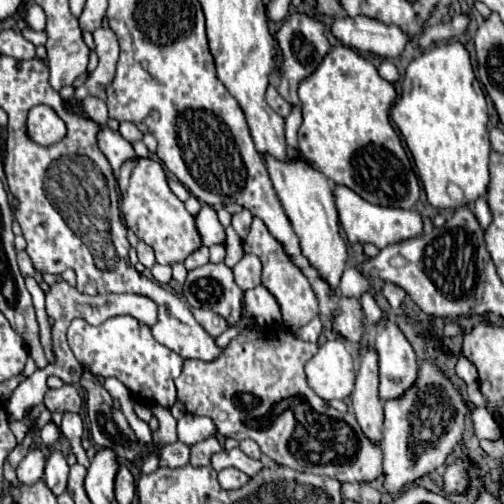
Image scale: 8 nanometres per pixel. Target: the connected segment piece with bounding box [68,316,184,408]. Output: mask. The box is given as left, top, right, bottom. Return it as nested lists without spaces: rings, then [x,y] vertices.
[[[116,316],[100,326],[74,320],[68,328],[68,344],[74,356],[88,366],[96,376],[114,376],[126,384],[136,400],[154,400],[164,408],[172,408],[176,402],[174,378],[180,376],[180,358],[152,336],[152,330],[140,324],[132,316]]]

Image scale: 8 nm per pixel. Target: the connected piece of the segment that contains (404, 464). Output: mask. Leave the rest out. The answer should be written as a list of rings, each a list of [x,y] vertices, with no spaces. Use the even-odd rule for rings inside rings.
[[[422,362],[418,382],[396,400],[384,404],[384,486],[396,494],[404,484],[438,468],[452,452],[464,432],[464,416],[468,406],[452,382],[434,366]]]

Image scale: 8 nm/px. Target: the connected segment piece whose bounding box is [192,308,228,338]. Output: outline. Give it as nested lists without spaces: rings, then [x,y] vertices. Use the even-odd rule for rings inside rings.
[[[196,308],[196,310],[192,310],[192,314],[194,314],[194,318],[198,320],[198,324],[212,336],[212,338],[218,338],[222,332],[226,332],[228,330],[228,322],[224,320],[224,318],[220,318],[216,312],[212,312],[212,310],[200,310],[200,308]]]

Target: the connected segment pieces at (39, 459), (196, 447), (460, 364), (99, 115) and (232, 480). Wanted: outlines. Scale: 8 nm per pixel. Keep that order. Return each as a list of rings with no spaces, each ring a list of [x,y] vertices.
[[[32,448],[28,452],[28,456],[20,462],[18,470],[16,470],[18,472],[18,480],[22,484],[26,484],[26,486],[32,486],[32,484],[40,482],[42,476],[44,476],[44,466],[46,466],[44,454],[38,448]]]
[[[206,438],[206,440],[198,442],[198,444],[192,444],[190,450],[192,450],[190,464],[198,468],[198,466],[210,466],[210,458],[212,458],[212,454],[220,452],[222,446],[220,446],[220,442],[218,442],[216,438]]]
[[[462,354],[458,356],[458,362],[456,362],[456,374],[462,380],[476,380],[478,378],[476,376],[476,368],[472,366],[472,362],[468,362]]]
[[[88,96],[88,98],[84,100],[84,110],[86,110],[86,114],[88,114],[94,122],[98,122],[98,124],[102,124],[102,126],[108,122],[108,109],[104,100],[94,98],[94,96]]]
[[[224,468],[218,472],[218,482],[224,490],[238,490],[240,486],[246,486],[248,480],[250,480],[250,476],[236,468]]]

